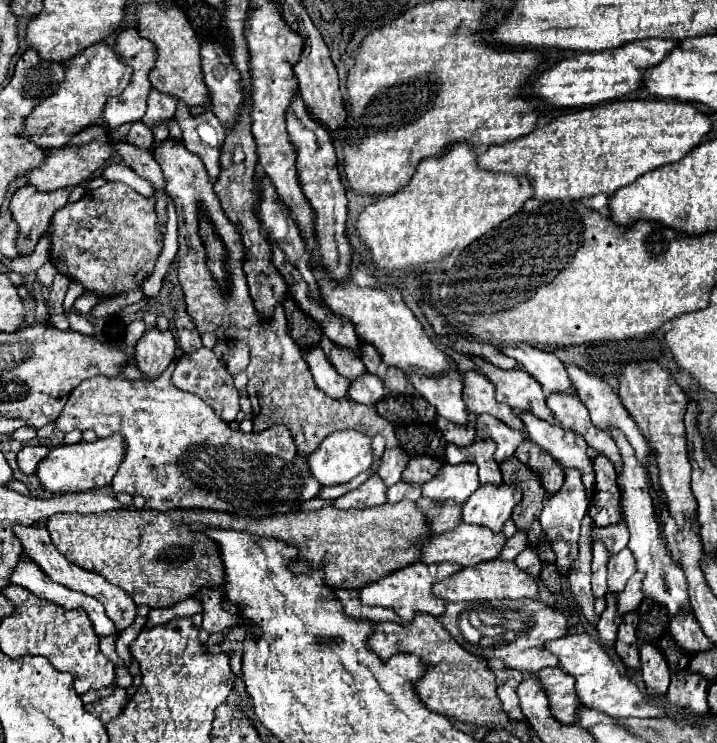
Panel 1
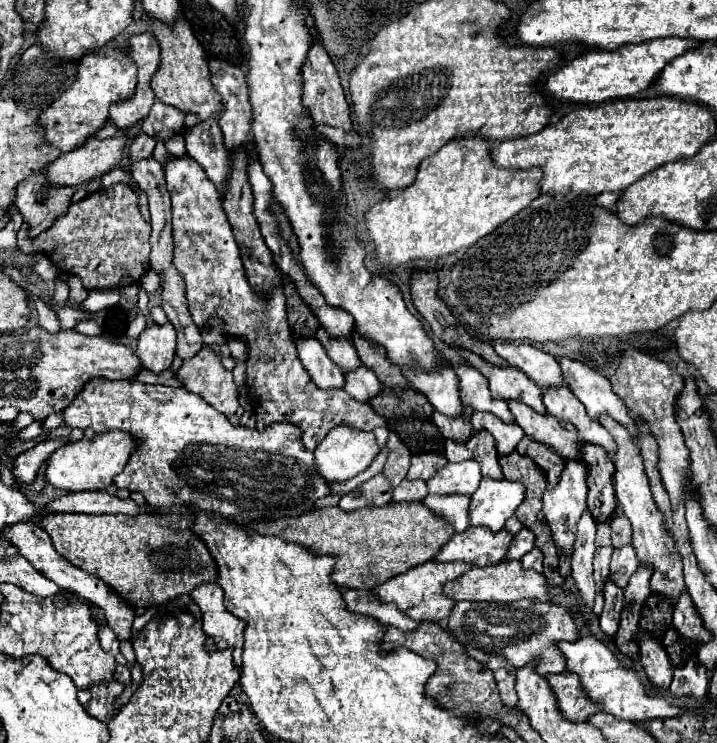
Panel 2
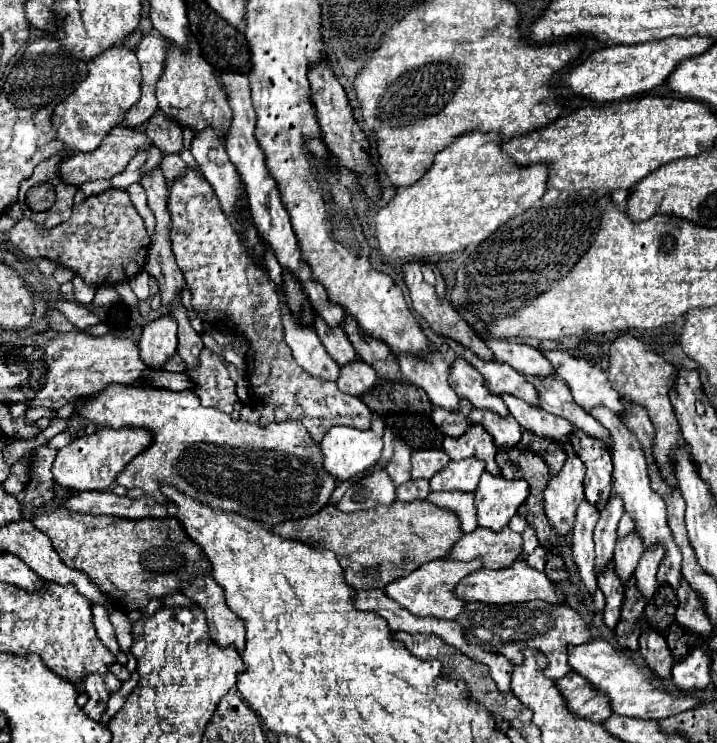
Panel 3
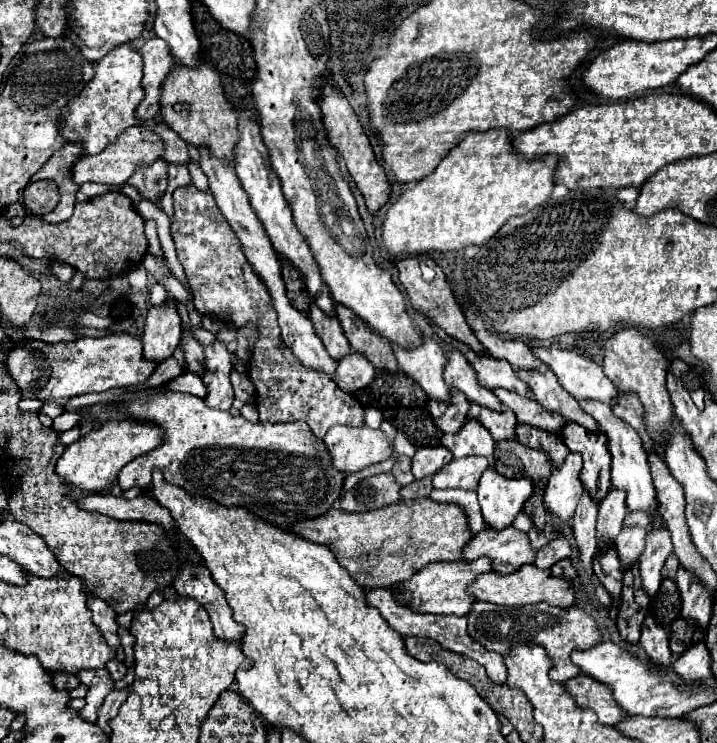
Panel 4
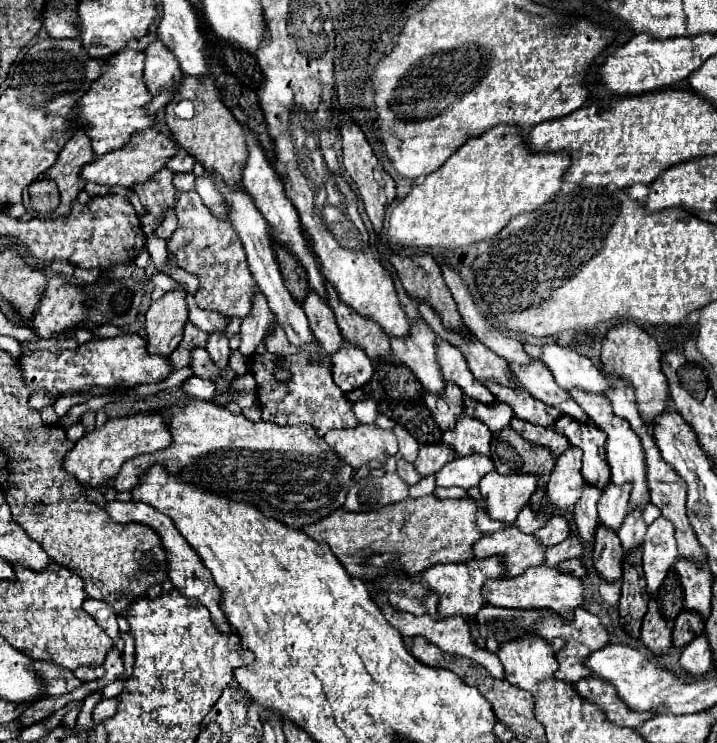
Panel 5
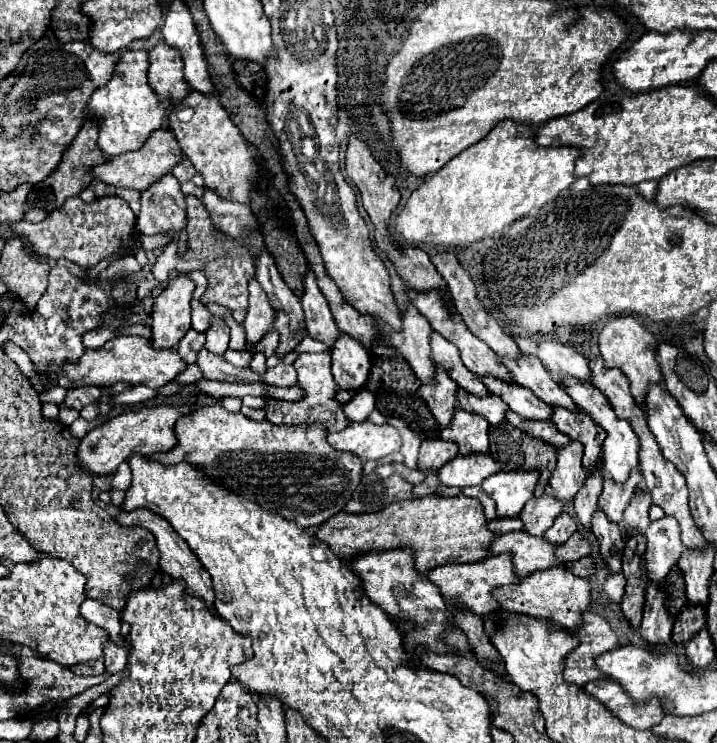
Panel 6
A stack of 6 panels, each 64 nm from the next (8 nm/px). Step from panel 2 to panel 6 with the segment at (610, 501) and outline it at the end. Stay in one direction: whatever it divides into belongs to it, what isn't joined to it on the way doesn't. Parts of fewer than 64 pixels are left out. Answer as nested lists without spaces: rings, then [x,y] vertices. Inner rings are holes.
[[[554,406],[552,422],[560,432],[584,444],[584,468],[592,470],[592,466],[596,466],[596,458],[600,458],[602,452],[602,442],[606,438],[604,430],[584,410],[572,412],[562,406]]]

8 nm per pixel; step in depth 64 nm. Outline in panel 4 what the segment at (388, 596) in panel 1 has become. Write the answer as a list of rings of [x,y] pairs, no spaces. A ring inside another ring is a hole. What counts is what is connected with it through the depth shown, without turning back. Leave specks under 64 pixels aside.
[[[478,558],[474,562],[432,562],[424,570],[416,572],[408,582],[400,584],[400,590],[412,592],[412,604],[410,608],[416,612],[430,612],[430,614],[454,614],[454,616],[466,616],[472,610],[472,604],[476,602],[474,594],[468,592],[468,586],[484,572],[492,572],[490,558]]]

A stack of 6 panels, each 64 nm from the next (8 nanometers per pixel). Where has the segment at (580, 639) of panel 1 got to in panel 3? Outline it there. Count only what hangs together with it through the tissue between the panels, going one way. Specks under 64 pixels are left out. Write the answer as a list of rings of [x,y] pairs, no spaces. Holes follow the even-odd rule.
[[[592,640],[584,646],[572,646],[572,650],[568,650],[568,660],[574,672],[582,674],[594,688],[608,694],[614,714],[644,718],[644,720],[650,720],[650,718],[662,720],[662,718],[680,714],[684,710],[692,710],[700,704],[700,700],[692,694],[674,696],[668,690],[664,690],[660,680],[652,680],[650,676],[646,676],[640,670],[640,666],[636,666],[624,652],[616,650],[606,640]]]

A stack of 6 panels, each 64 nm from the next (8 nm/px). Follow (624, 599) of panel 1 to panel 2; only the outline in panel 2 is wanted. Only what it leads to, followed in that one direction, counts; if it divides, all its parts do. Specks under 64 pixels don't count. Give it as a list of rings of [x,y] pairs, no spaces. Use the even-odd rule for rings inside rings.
[[[638,566],[638,570],[632,574],[624,598],[626,602],[644,602],[650,596],[650,576],[652,576],[652,566]]]

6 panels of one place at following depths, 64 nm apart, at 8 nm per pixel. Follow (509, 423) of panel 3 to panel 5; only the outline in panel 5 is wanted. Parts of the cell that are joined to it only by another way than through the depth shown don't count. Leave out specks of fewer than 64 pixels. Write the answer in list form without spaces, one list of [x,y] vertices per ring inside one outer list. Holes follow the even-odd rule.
[[[464,394],[464,414],[482,420],[492,432],[500,432],[504,426],[510,426],[510,418],[514,416],[504,402],[494,400],[492,404],[482,404],[466,394]]]

